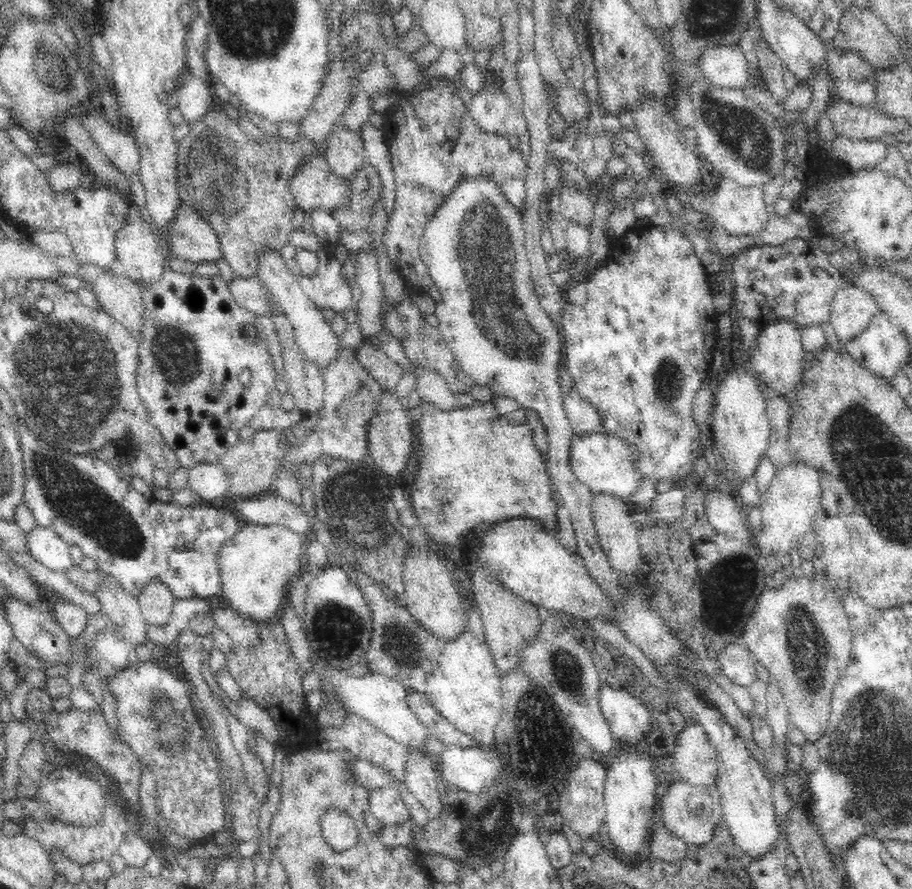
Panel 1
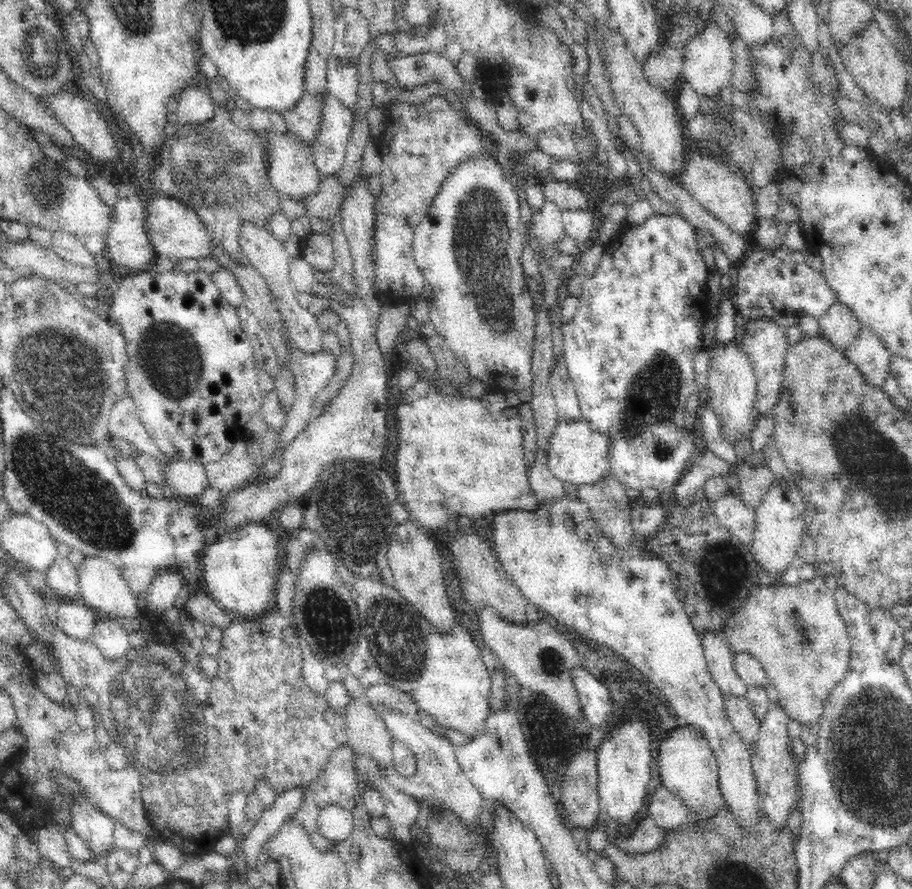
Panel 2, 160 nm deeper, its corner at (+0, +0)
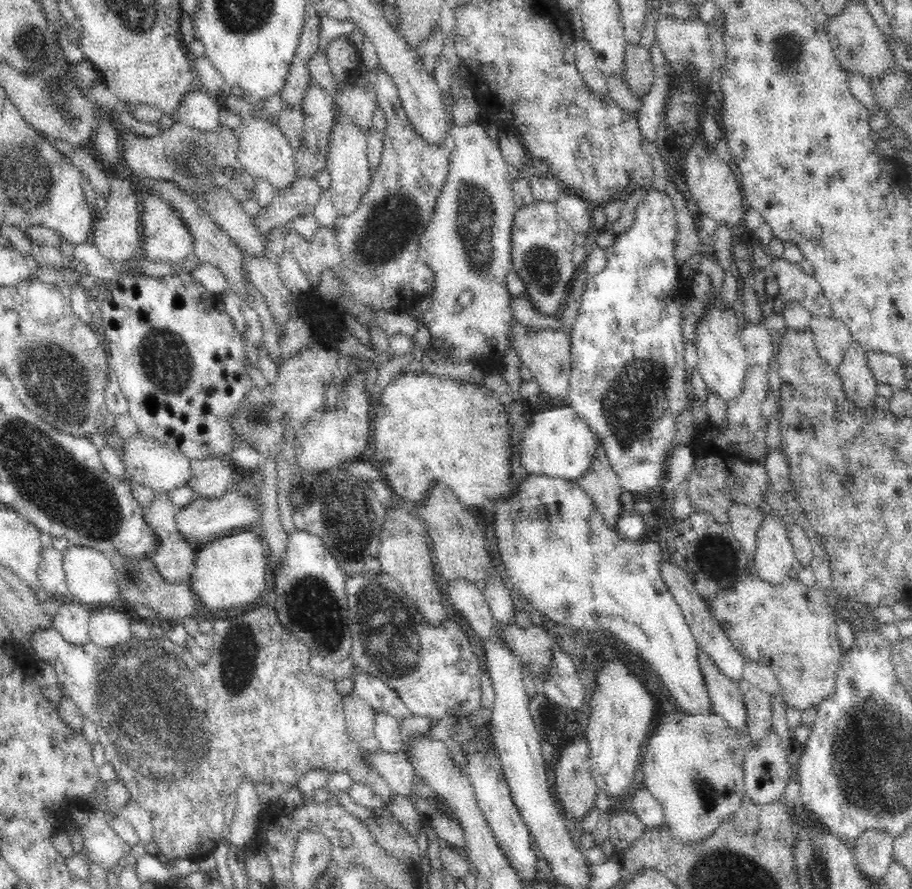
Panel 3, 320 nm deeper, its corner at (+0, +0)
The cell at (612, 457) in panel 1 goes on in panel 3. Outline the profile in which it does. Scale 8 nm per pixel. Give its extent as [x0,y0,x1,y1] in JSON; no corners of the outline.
[520,404,598,481]

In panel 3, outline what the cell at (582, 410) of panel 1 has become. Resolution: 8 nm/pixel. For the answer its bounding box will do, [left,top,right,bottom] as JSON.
[510,323,572,406]

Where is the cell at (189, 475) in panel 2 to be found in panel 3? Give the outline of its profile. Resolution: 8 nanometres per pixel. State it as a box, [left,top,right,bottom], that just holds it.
[121,432,192,493]

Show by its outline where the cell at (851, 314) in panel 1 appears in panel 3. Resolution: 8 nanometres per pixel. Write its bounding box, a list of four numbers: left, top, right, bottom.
[809,317,853,367]

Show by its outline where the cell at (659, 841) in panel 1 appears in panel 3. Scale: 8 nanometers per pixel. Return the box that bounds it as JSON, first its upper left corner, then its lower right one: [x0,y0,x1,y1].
[609,807,648,851]

